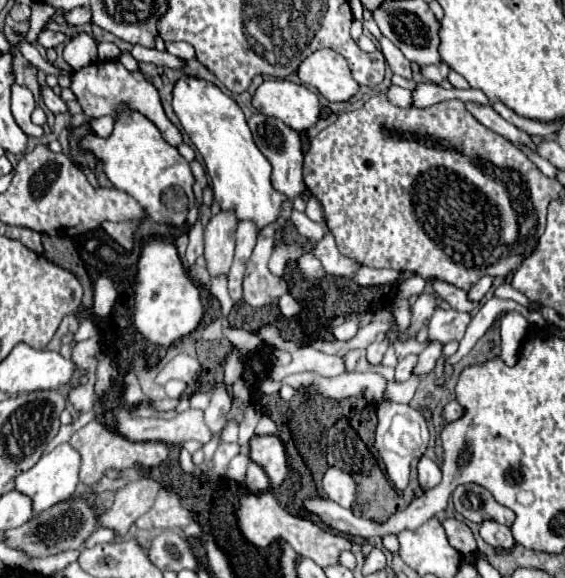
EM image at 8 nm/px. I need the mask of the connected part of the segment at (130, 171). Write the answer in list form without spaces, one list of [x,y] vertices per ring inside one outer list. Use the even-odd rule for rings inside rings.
[[[121,116],[121,120],[115,120],[115,130],[109,138],[89,134],[81,140],[81,148],[91,150],[103,162],[111,184],[133,196],[153,222],[175,228],[185,224],[195,176],[189,162],[181,158],[177,148],[163,140],[151,120],[145,120],[145,116]]]

